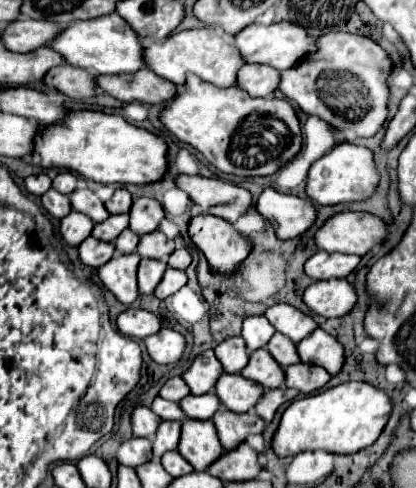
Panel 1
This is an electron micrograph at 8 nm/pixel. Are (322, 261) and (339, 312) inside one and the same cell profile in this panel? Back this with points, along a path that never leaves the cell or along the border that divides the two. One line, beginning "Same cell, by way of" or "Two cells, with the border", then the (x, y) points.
Two cells, with the border (314, 281), (332, 280), (337, 278), (347, 279)

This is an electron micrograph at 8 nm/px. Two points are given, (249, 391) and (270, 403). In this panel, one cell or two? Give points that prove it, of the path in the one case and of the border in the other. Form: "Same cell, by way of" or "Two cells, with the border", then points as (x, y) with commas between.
Two cells, with the border (254, 411), (254, 407), (261, 401), (261, 398), (265, 395), (266, 390)

